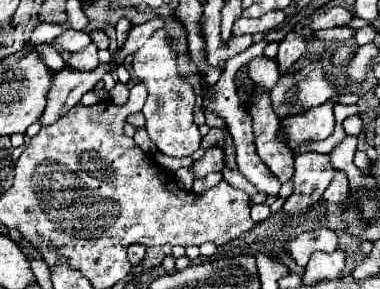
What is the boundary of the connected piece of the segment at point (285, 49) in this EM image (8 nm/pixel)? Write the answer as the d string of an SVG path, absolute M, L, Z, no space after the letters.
M290 32L282 42L280 42L280 48L278 48L278 66L280 66L280 72L286 72L302 54L304 54L304 48L306 48L306 40L294 32Z

